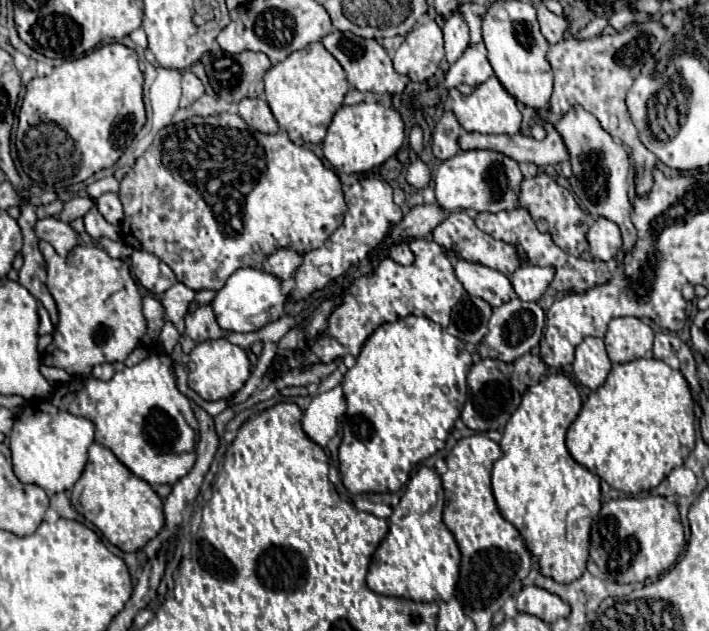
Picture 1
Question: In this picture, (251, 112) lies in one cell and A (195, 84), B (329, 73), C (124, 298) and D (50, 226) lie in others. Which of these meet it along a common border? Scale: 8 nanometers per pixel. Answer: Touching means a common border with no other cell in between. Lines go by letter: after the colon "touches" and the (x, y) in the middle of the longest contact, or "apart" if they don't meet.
A: apart
B: touches (271, 112)
C: apart
D: apart

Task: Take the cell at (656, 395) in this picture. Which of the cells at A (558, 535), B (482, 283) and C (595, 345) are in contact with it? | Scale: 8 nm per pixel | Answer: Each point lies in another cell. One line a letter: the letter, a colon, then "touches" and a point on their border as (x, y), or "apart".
A: touches (568, 450)
B: apart
C: touches (604, 380)

